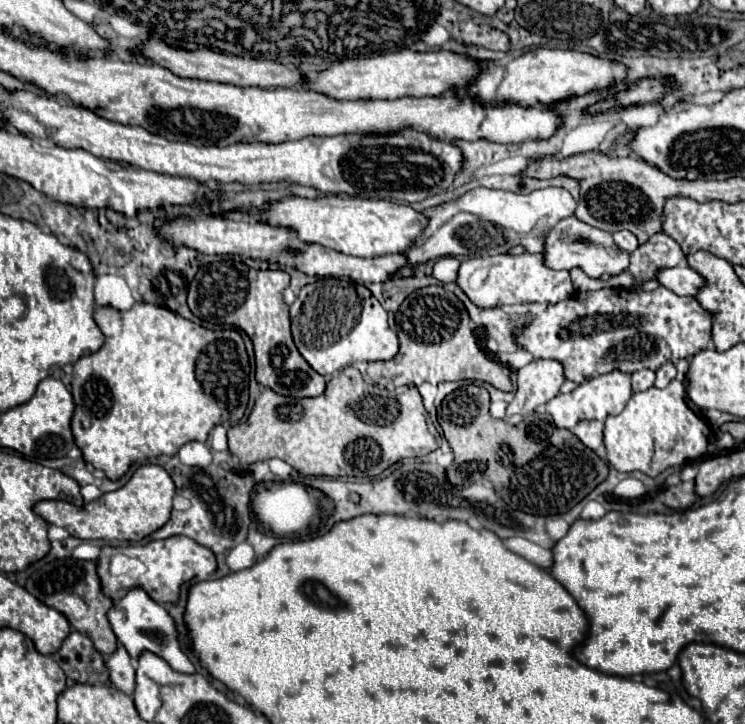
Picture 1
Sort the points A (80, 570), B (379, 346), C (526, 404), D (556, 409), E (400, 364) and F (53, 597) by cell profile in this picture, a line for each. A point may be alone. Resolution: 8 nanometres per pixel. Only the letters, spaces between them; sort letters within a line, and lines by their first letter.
A F
B
C
D
E

